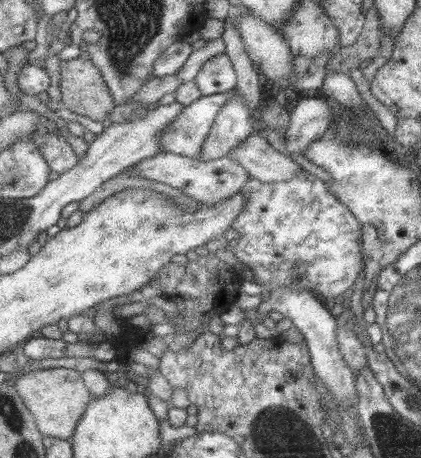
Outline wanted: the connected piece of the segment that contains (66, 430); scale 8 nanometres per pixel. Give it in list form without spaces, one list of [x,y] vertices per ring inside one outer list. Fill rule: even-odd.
[[[72,368],[38,369],[17,380],[21,396],[37,417],[44,436],[72,440],[84,414],[96,397],[88,387],[81,371]]]

